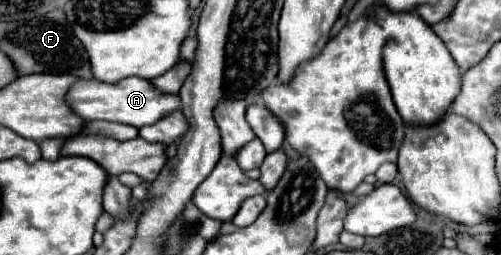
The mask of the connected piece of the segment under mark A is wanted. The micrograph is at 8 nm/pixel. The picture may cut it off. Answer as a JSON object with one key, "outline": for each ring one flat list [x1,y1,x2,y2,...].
{"outline":[[126,77,120,83,102,83,96,79,82,79,76,85,72,85,72,91,68,93,70,107,86,121,92,119,104,119,104,121,114,121,114,123,128,123,136,125,138,129,144,125,152,125,166,115,180,111,180,95,170,95,158,91,152,81,142,79,142,77]]}

